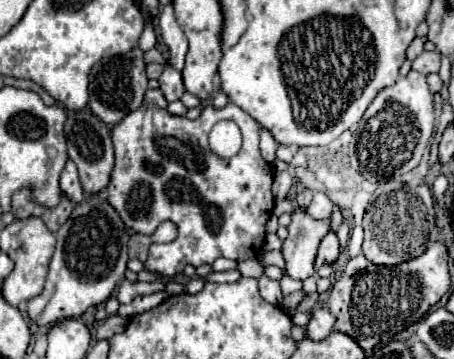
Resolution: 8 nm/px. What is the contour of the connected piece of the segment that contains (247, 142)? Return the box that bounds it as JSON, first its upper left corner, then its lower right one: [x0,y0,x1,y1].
[108,90,274,278]

